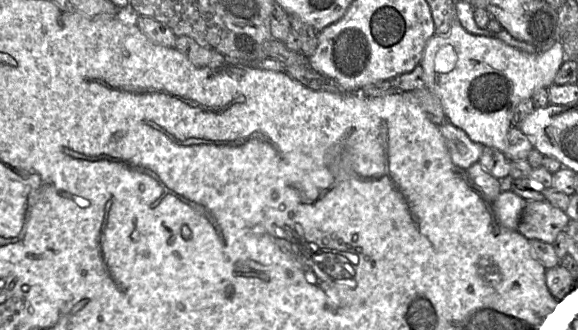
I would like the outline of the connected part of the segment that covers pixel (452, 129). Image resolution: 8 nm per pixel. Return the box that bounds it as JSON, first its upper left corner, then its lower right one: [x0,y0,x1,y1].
[439,121,484,171]

